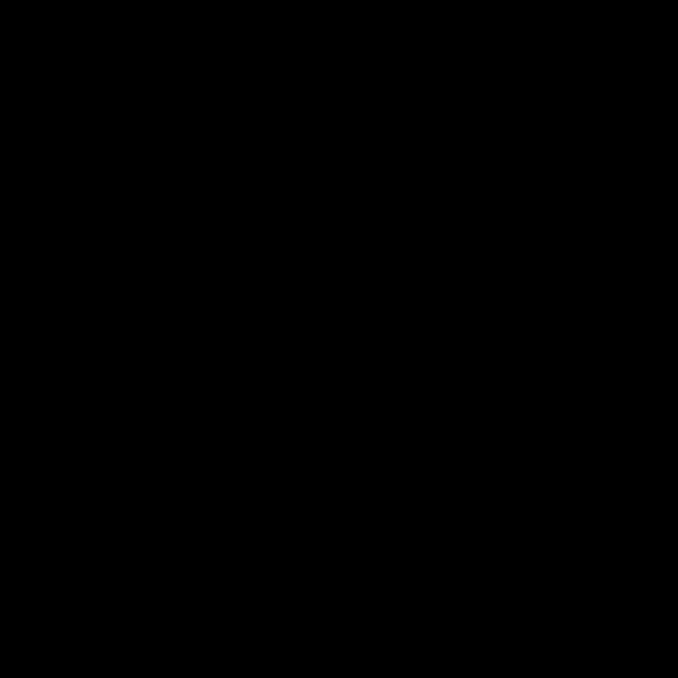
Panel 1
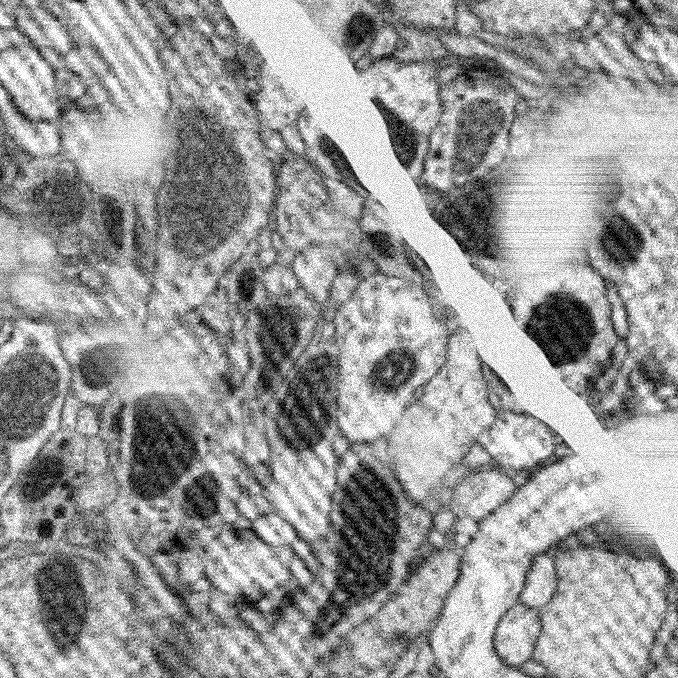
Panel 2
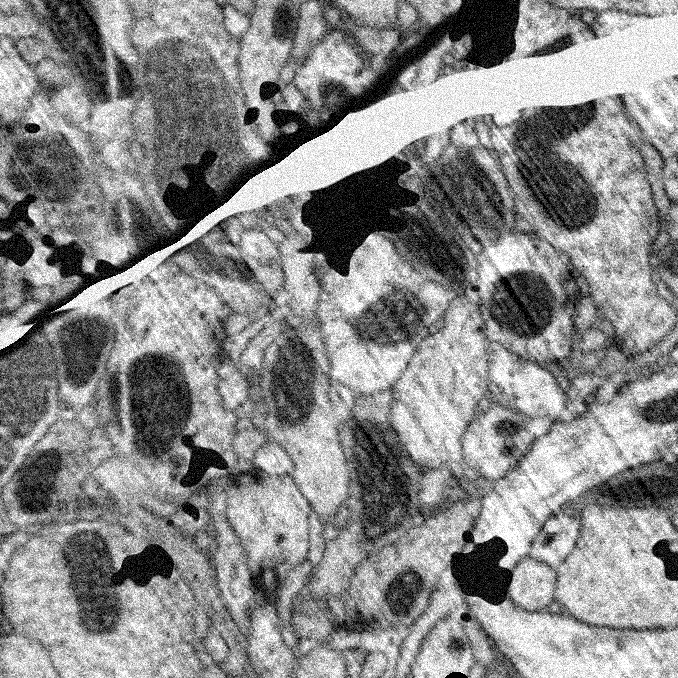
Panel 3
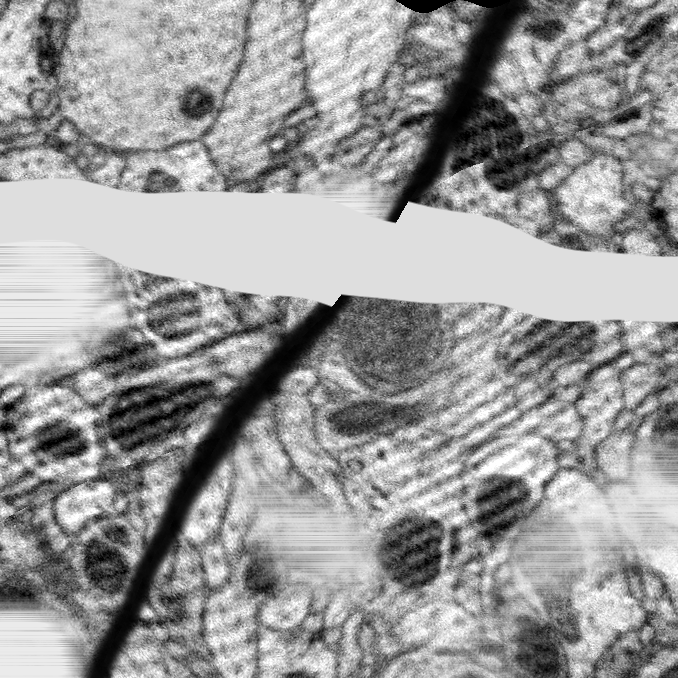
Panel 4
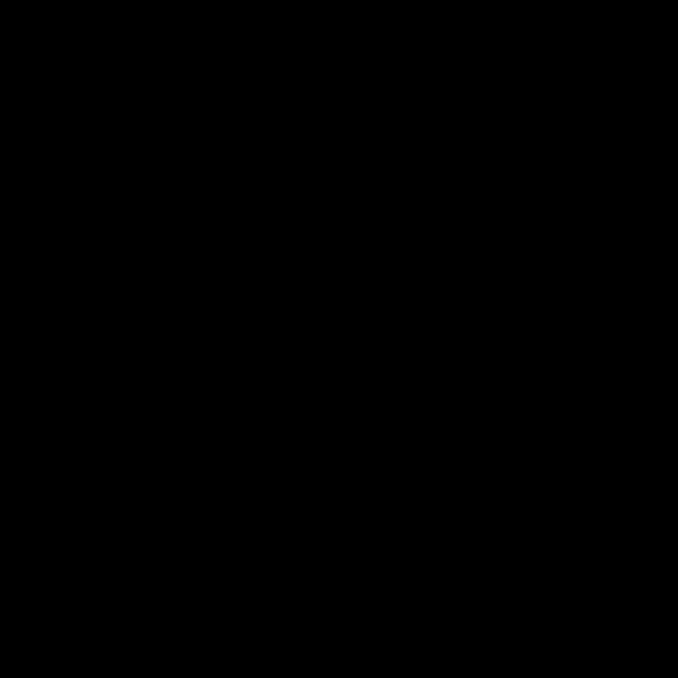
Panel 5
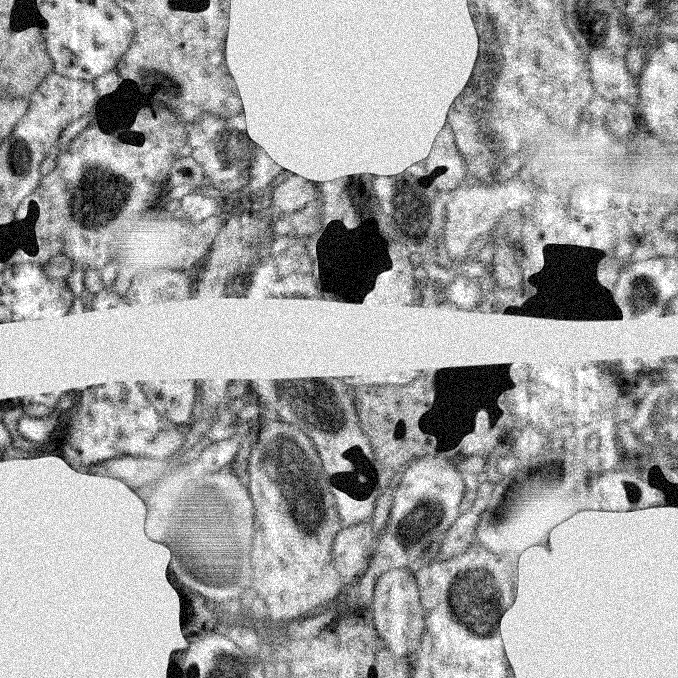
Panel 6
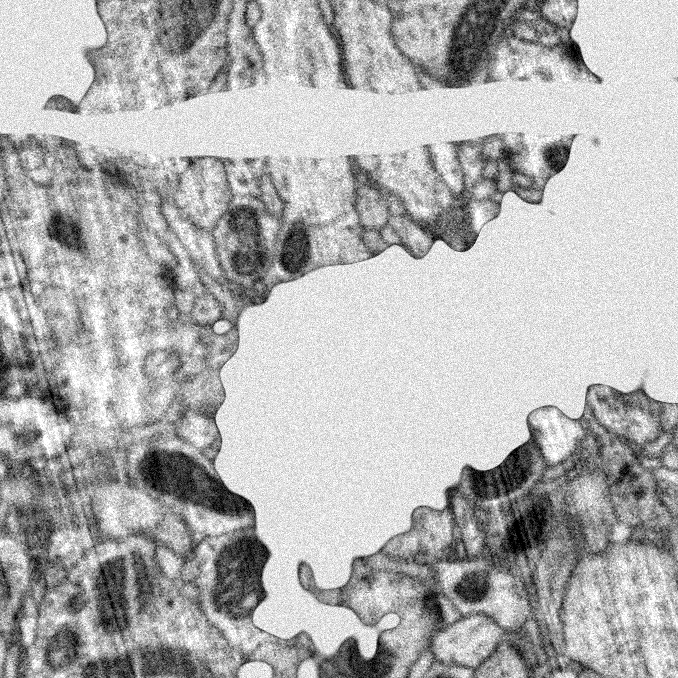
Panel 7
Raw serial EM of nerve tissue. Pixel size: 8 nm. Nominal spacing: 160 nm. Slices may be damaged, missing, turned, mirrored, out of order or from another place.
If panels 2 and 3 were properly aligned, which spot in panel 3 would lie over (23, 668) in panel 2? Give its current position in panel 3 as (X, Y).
(58, 634)

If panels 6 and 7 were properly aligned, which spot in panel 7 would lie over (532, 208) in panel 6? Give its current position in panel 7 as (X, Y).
(132, 232)

